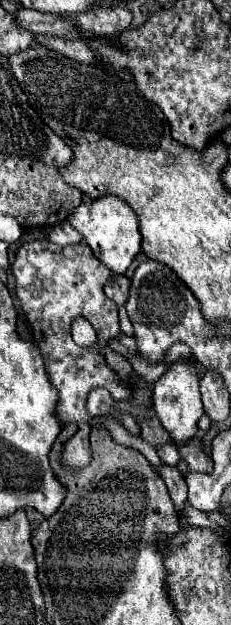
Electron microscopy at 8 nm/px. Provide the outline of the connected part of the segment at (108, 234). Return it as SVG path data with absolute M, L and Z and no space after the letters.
M115 195L99 199L83 199L83 203L75 207L75 211L71 213L69 223L83 235L85 243L93 249L95 257L99 257L99 261L103 261L115 275L123 275L129 269L135 255L141 251L137 215L129 209L125 201L121 201Z

